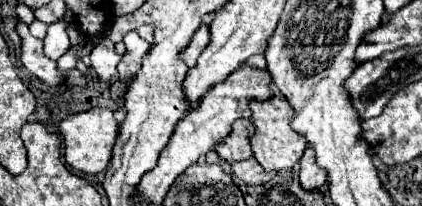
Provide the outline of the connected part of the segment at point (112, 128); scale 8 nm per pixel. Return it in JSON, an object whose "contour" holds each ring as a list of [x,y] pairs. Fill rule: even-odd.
{"contour":[[[92,107],[88,111],[74,113],[66,119],[62,119],[58,125],[58,131],[64,137],[66,163],[84,173],[102,173],[110,161],[110,151],[114,147],[116,129],[118,129],[118,125],[116,125],[112,109],[102,109],[102,107]]]}

